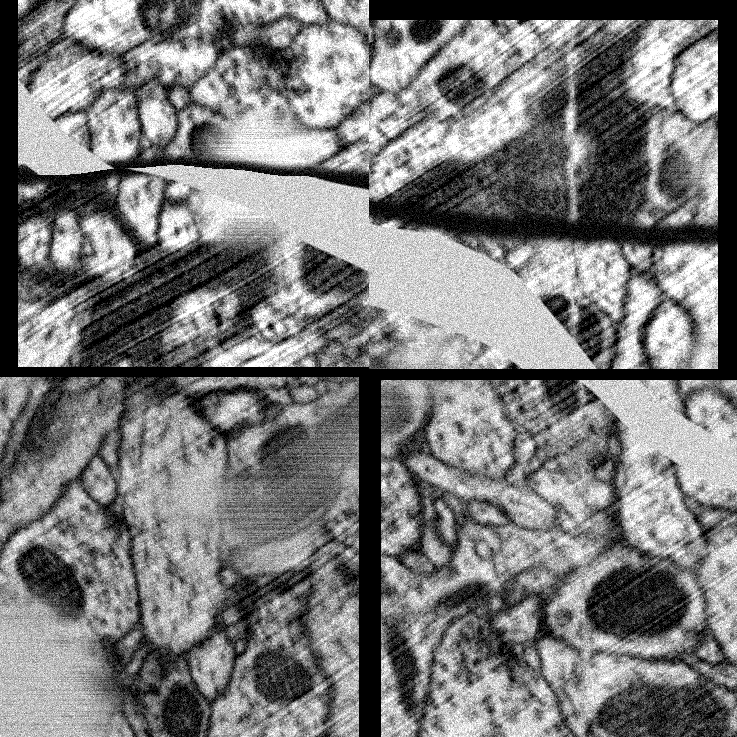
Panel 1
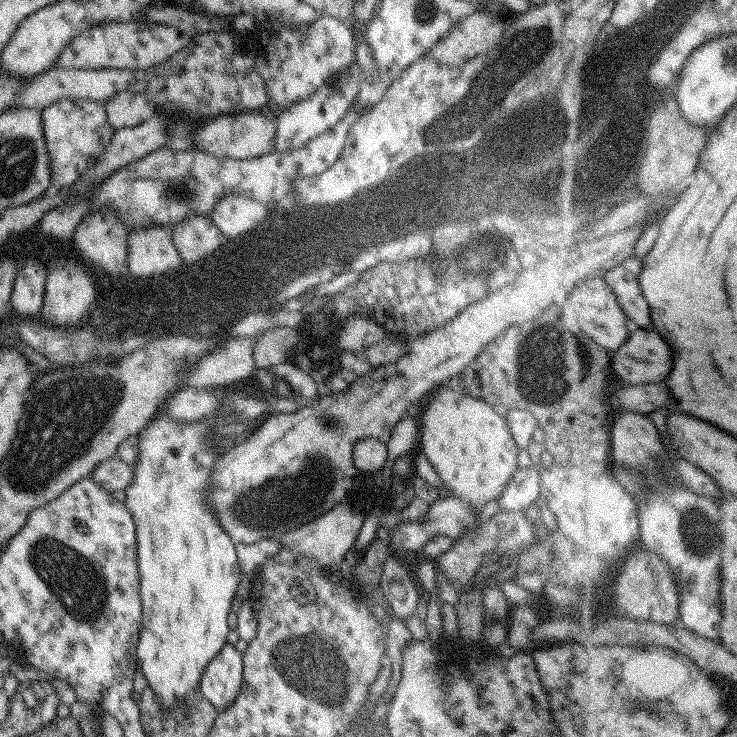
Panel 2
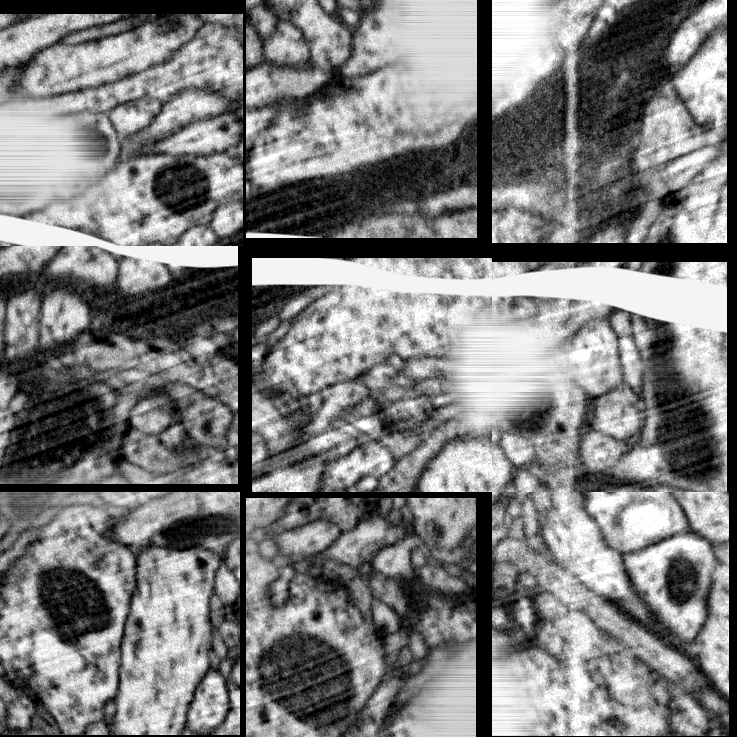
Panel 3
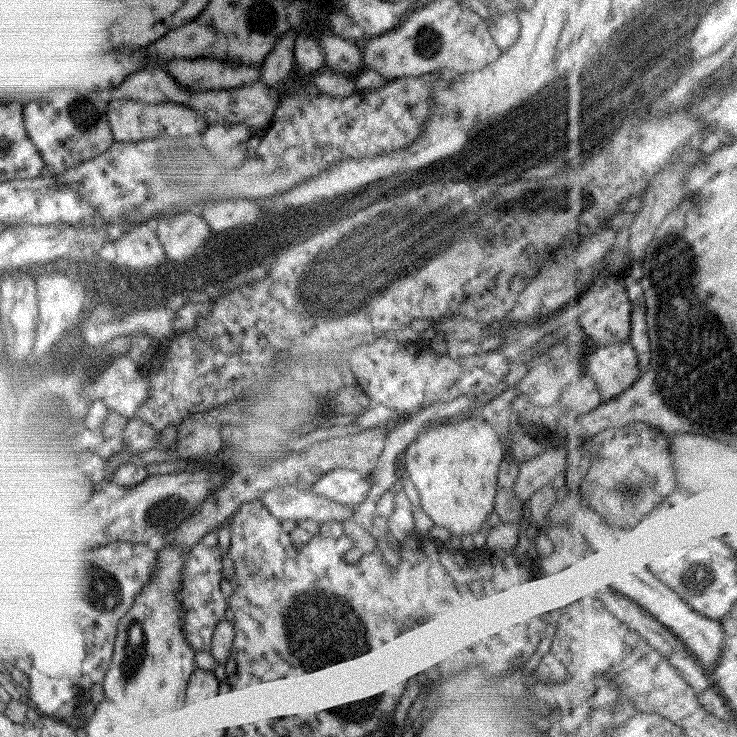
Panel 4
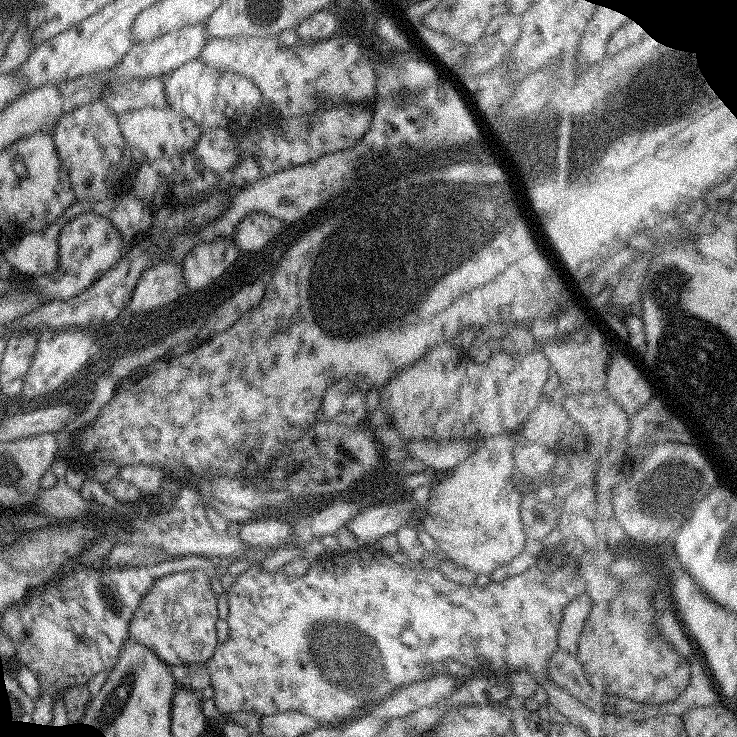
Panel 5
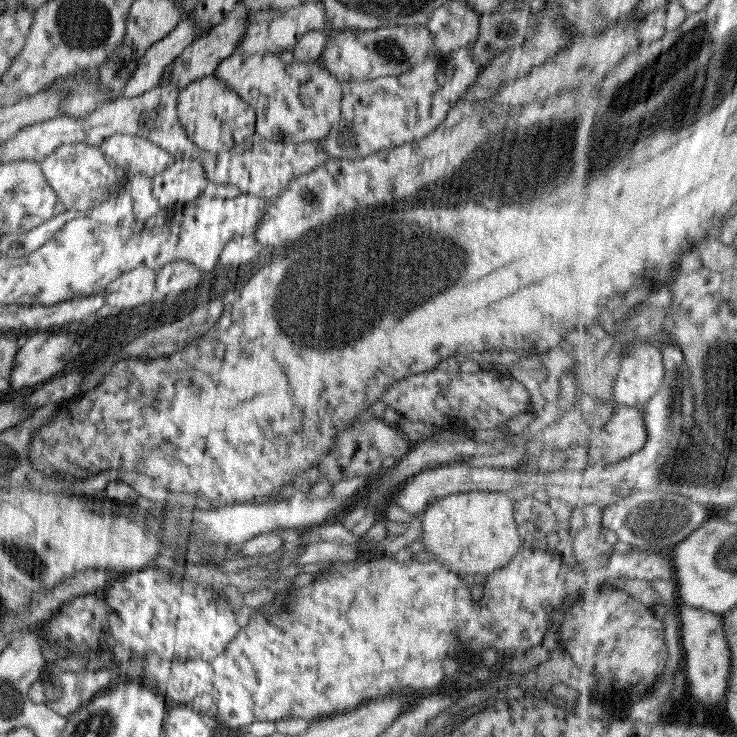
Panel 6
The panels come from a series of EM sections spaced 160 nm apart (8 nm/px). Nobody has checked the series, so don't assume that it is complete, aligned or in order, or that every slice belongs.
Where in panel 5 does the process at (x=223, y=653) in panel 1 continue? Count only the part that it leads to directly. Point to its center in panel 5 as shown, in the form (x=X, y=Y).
(x=187, y=723)

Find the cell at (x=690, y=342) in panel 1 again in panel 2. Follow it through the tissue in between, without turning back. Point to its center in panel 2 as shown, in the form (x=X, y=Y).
(x=646, y=359)

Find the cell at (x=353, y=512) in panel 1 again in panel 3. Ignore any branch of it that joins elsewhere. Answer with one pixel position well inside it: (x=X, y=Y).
(x=339, y=475)

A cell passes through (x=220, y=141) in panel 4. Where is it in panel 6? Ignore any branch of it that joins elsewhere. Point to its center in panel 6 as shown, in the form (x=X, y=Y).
(x=183, y=182)

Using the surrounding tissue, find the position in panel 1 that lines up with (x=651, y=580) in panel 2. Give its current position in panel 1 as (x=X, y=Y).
(x=646, y=600)

